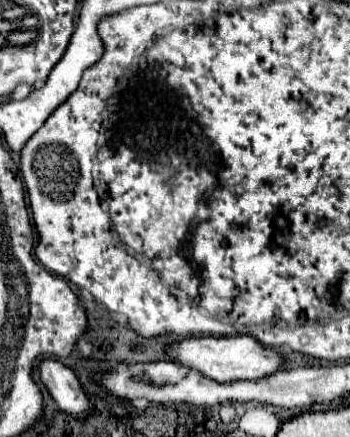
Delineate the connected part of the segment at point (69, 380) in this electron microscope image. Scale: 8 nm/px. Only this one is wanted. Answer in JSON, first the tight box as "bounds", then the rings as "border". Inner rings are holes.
{"bounds":[39,360,91,418],"border":[[[39,360],[39,378],[63,412],[75,418],[85,418],[91,412],[91,402],[83,392],[75,372],[59,360]]]}

